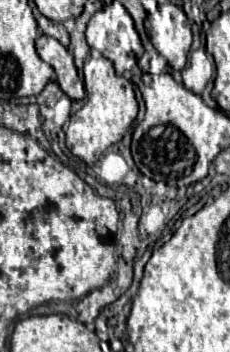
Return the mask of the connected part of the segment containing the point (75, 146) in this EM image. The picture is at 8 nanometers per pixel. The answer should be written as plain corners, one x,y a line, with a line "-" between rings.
92,53
92,57
84,61
82,71
86,85
86,103
78,113
70,117
66,129
66,147
78,159
92,165
110,145
118,143
124,137
124,133
130,129
130,125
138,115
138,103
134,97
132,81
128,81
126,77
118,77
114,73
112,63
100,53

